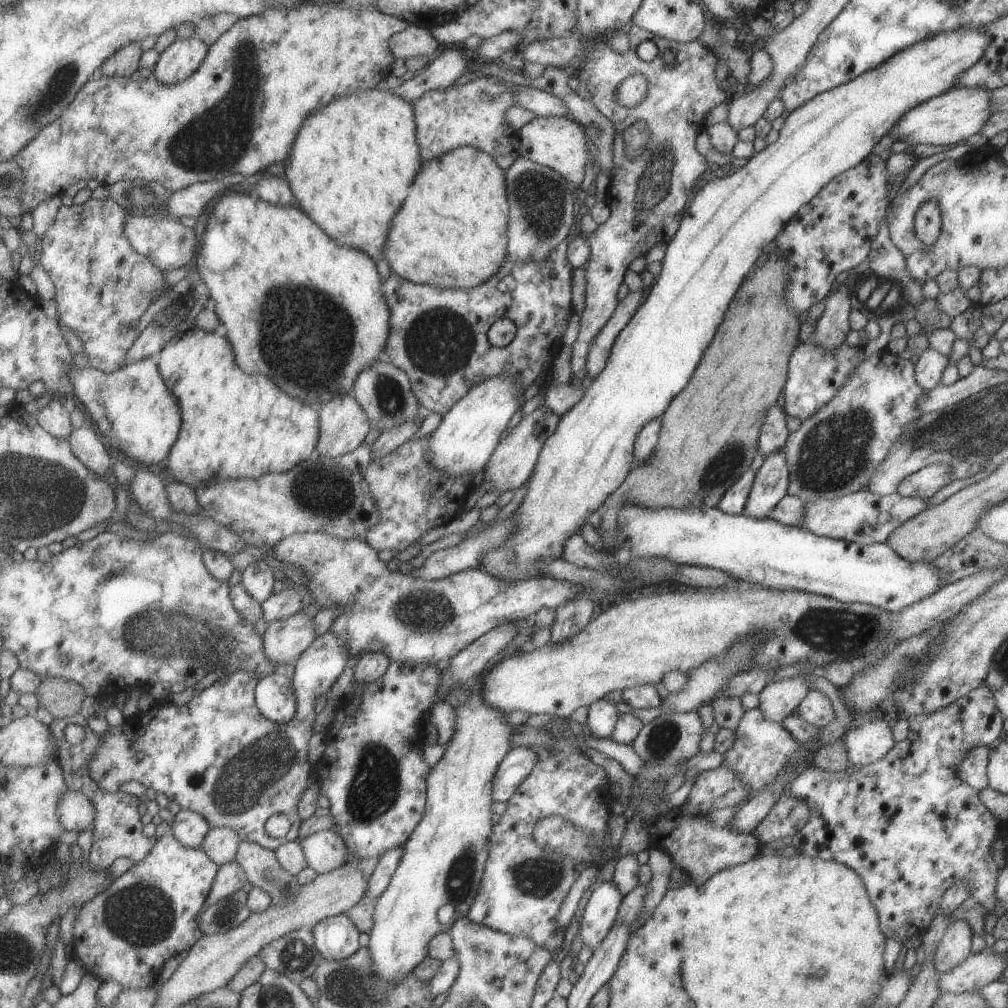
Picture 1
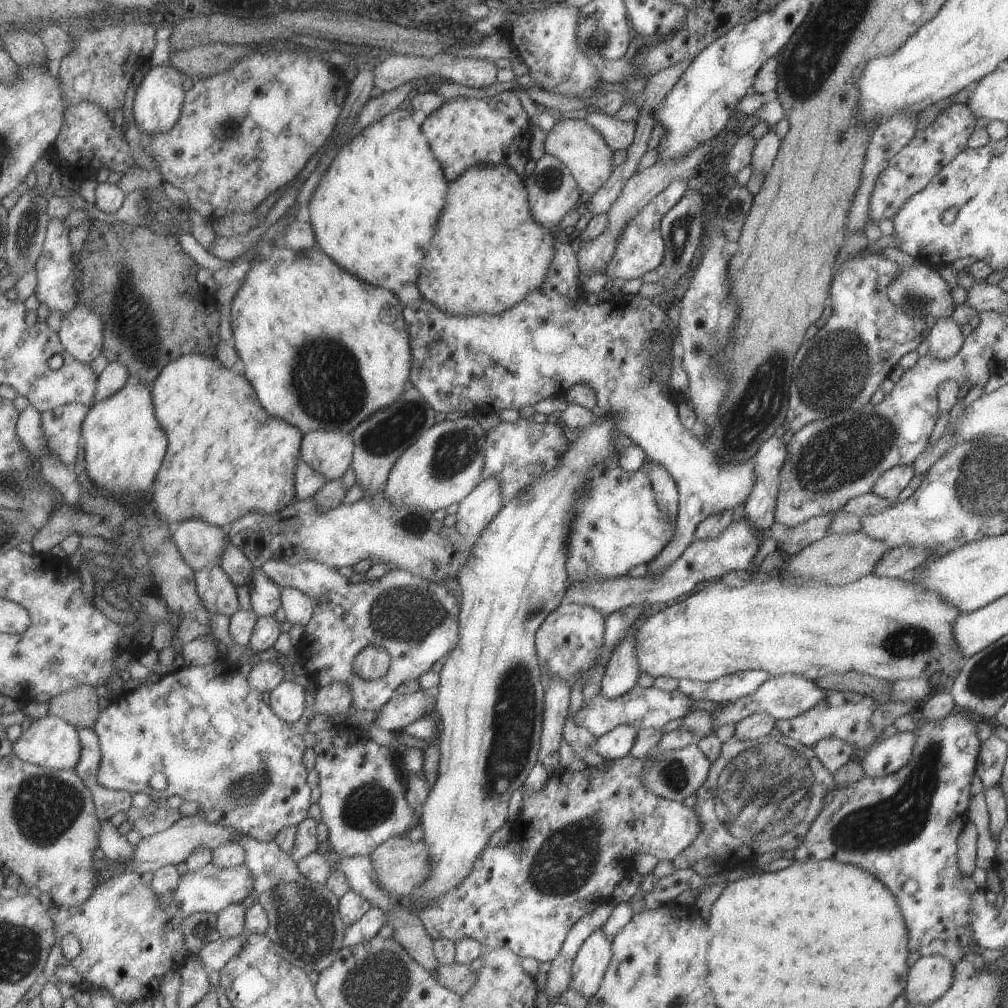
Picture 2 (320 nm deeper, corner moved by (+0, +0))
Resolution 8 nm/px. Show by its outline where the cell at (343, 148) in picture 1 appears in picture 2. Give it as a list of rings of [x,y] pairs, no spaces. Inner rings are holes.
[[[396,109],[379,122],[371,124],[369,128],[365,128],[361,134],[357,134],[355,138],[349,139],[346,144],[341,146],[337,158],[331,162],[329,170],[325,172],[319,181],[319,186],[315,190],[315,194],[309,200],[308,210],[310,213],[310,222],[316,231],[318,247],[320,247],[330,258],[333,258],[345,270],[349,270],[353,276],[369,282],[371,285],[387,288],[398,294],[403,286],[417,284],[419,274],[421,274],[421,266],[425,262],[427,250],[431,247],[431,240],[435,236],[435,226],[437,226],[437,218],[441,218],[441,212],[445,208],[445,198],[449,192],[449,182],[447,182],[444,167],[437,160],[437,156],[432,150],[432,146],[428,142],[425,132],[422,130],[421,120],[417,114],[409,112],[409,110]]]

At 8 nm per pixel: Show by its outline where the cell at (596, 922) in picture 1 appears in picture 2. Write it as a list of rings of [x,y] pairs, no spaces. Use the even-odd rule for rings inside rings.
[[[597,928],[581,944],[573,958],[569,988],[579,992],[585,999],[591,998],[599,988],[612,956],[611,941],[603,936],[601,928]]]

